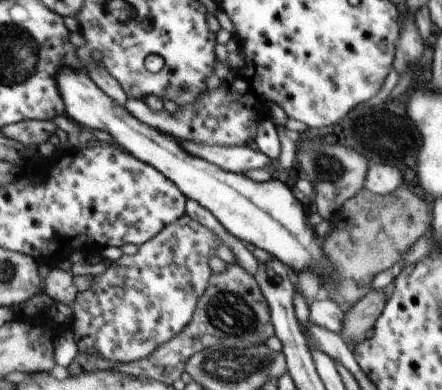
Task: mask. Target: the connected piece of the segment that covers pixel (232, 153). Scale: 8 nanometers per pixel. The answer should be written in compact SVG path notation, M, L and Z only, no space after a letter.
M175 139L176 143L180 143L180 147L191 152L192 155L199 156L200 159L207 160L216 164L218 167L226 169L226 171L243 174L244 171L250 169L264 169L270 165L270 158L265 154L261 154L259 150L244 147L244 145L234 147L220 147L219 145L202 145L202 143L192 143L185 139Z

